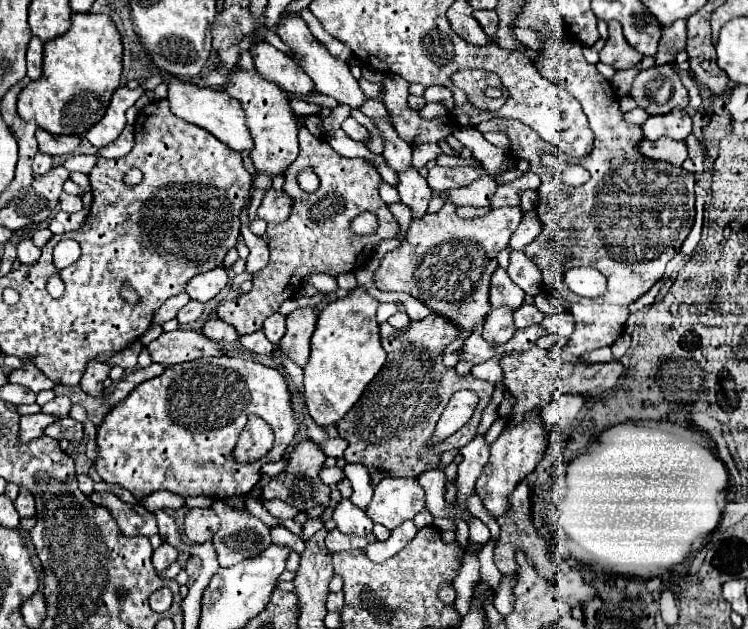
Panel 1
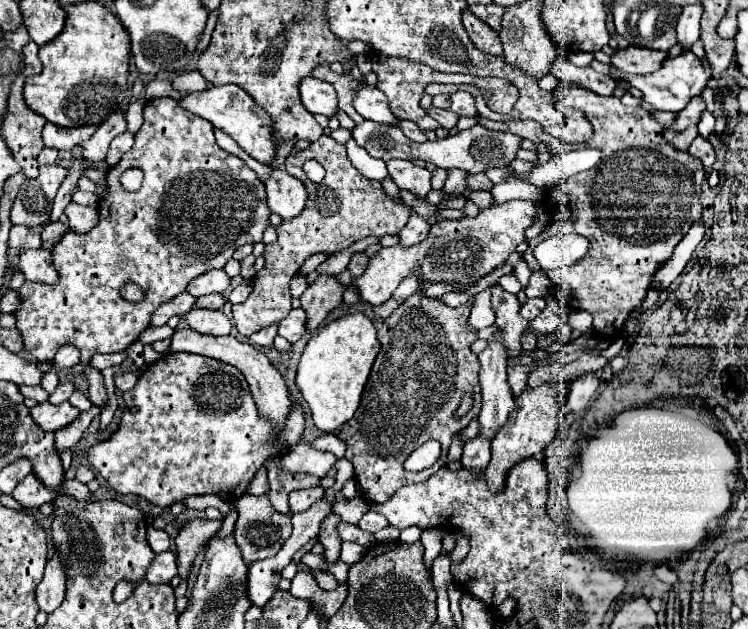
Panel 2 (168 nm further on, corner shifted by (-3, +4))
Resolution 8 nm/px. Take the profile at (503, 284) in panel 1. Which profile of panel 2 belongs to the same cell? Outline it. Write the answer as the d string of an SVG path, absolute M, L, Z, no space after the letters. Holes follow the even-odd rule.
M500 285L492 287L492 311L496 313L496 325L502 331L502 345L508 349L508 359L516 359L524 353L520 335L528 327L528 321L520 315L518 297L506 293Z

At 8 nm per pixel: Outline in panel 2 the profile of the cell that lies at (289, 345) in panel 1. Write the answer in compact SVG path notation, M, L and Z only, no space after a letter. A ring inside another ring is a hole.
M318 275L318 279L308 285L304 295L300 297L302 309L308 315L308 329L314 331L326 315L342 303L342 295L346 285L338 283L336 275Z

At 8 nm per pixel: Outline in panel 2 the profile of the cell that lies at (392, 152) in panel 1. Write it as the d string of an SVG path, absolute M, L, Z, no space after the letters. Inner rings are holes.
M392 159L386 165L390 177L396 181L400 189L406 189L416 197L426 197L426 193L430 191L430 171L426 171L424 167L416 167L412 161L402 159Z

